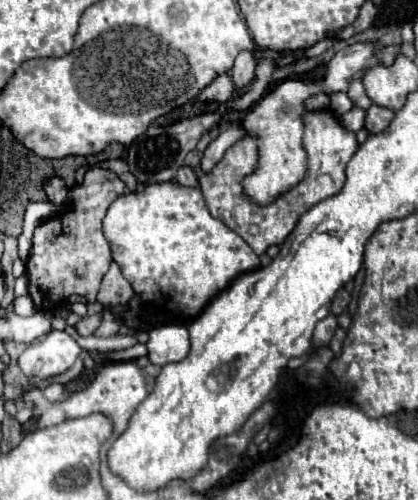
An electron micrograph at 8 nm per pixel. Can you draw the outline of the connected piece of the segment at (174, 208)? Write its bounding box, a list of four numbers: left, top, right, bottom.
[104,182,260,316]

